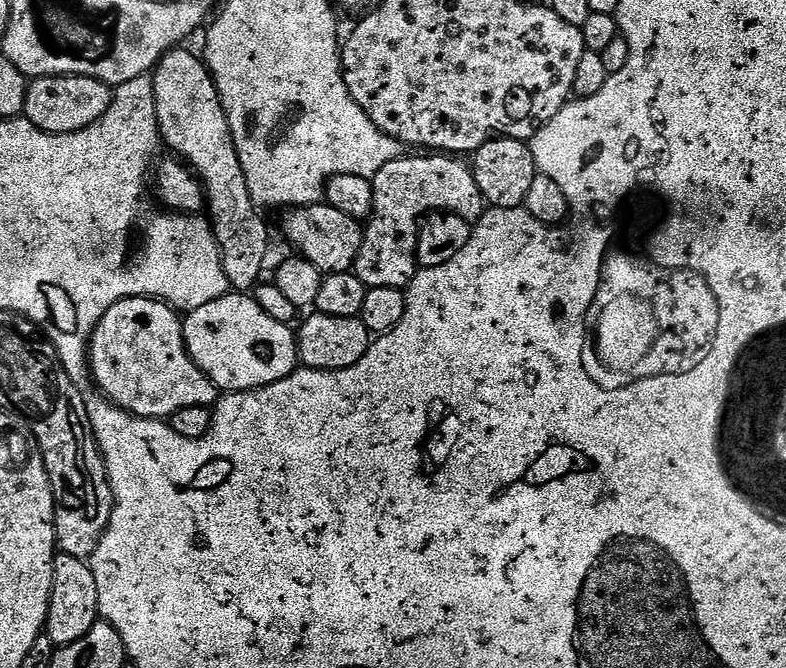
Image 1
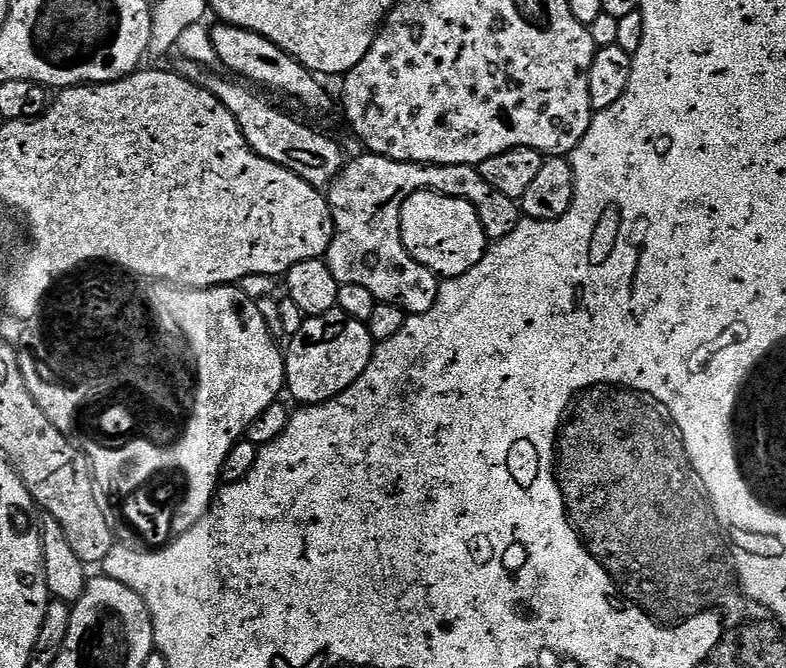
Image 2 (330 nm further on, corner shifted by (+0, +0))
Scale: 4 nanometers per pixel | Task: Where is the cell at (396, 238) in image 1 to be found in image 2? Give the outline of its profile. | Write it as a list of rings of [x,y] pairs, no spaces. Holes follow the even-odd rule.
[[[361,154],[345,163],[340,177],[326,192],[328,208],[336,227],[326,253],[326,263],[339,284],[363,286],[365,290],[370,290],[370,294],[374,294],[377,302],[398,306],[408,316],[426,314],[430,306],[434,306],[438,277],[429,268],[409,257],[400,237],[400,211],[406,198],[410,198],[410,194],[415,192],[426,191],[442,192],[446,196],[462,198],[474,205],[489,241],[506,238],[506,234],[510,234],[510,230],[514,230],[514,226],[518,226],[522,219],[519,203],[506,198],[506,194],[498,194],[498,190],[494,190],[490,182],[482,178],[479,167],[471,164],[407,164],[385,156]]]

